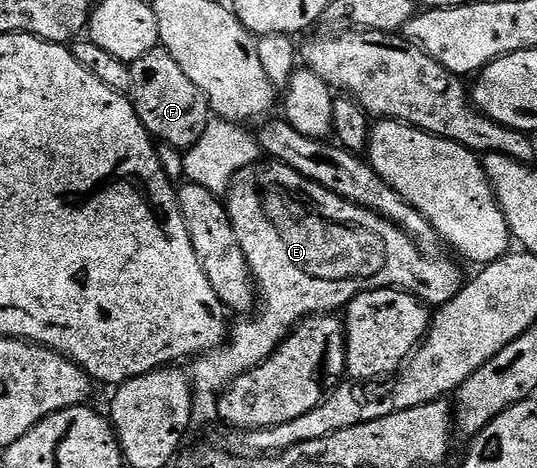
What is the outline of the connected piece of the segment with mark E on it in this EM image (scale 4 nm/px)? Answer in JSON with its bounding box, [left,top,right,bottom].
[191,160,463,396]

